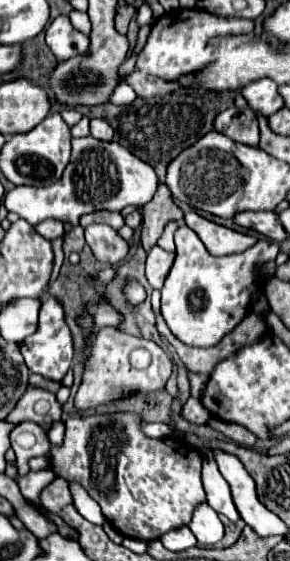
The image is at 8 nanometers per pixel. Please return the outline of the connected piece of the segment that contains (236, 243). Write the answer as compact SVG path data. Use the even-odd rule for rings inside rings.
M195 210L185 214L185 224L189 228L193 228L193 232L201 238L201 242L213 256L229 256L229 254L245 252L247 248L251 248L257 242L257 238L235 232L221 224L215 224L215 222L199 216Z

